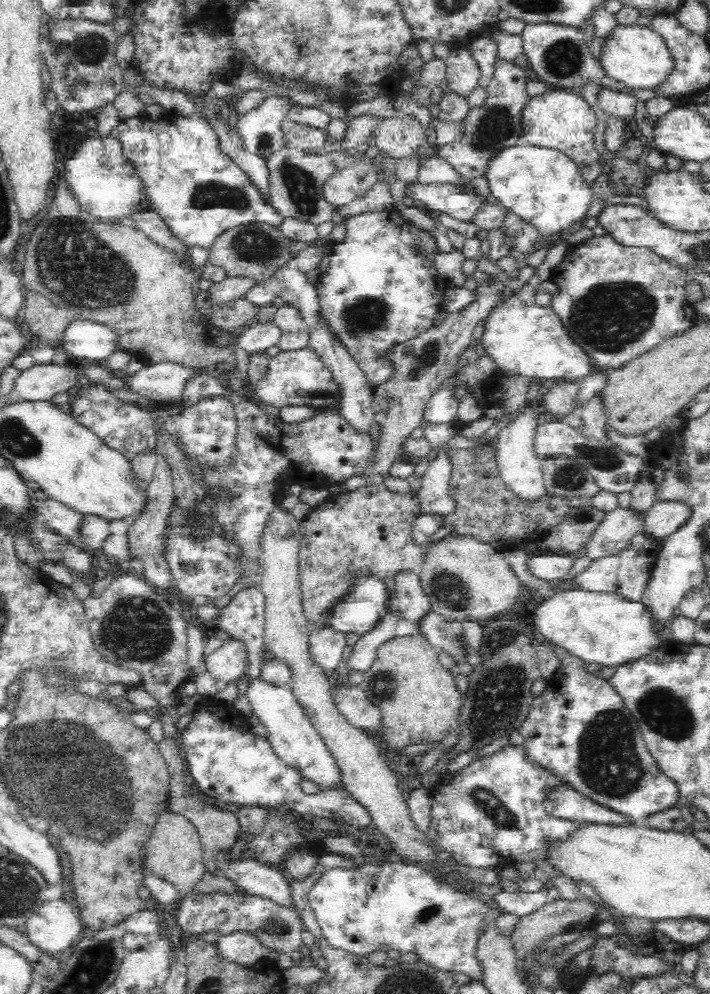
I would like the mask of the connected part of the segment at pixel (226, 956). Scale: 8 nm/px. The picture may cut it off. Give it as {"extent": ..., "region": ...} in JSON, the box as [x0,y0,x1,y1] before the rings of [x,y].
{"extent":[212,933,271,966],"region":[[[234,933],[218,937],[212,944],[220,959],[230,963],[251,966],[261,959],[271,957],[271,952],[264,948],[254,937],[246,933]]]}

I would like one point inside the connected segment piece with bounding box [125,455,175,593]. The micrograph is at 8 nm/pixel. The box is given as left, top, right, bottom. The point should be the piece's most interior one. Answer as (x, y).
(146, 536)

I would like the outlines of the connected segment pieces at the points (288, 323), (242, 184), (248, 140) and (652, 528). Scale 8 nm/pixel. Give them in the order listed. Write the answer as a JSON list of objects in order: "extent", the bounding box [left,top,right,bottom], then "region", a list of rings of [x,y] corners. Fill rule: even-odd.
[{"extent":[273,304,309,352],"region":[[[285,304],[282,308],[277,309],[273,321],[282,332],[277,345],[280,352],[293,352],[305,348],[309,344],[307,324],[292,305]]]},{"extent":[109,112,283,250],"region":[[[197,112],[175,119],[165,117],[152,121],[147,116],[121,119],[109,135],[122,144],[124,157],[136,165],[144,179],[148,193],[148,204],[168,224],[176,238],[189,246],[198,245],[207,250],[224,230],[248,223],[266,223],[280,228],[283,217],[264,204],[258,189],[250,182],[247,174],[219,147],[216,129]]]},{"extent":[236,96,292,161],"region":[[[268,96],[256,108],[240,116],[236,131],[243,149],[261,156],[265,161],[274,152],[286,148],[282,120],[287,116],[292,101],[286,96]]]},{"extent":[645,501,692,541],"region":[[[657,501],[645,514],[646,535],[659,541],[680,530],[692,518],[692,505],[684,501]]]}]

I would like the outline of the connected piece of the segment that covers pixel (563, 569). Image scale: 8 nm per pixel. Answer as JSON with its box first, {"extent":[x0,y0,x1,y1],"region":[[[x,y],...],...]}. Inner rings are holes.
{"extent":[526,554,575,581],"region":[[[539,554],[530,557],[526,566],[533,576],[540,580],[558,581],[566,578],[574,566],[575,556],[559,554]]]}

